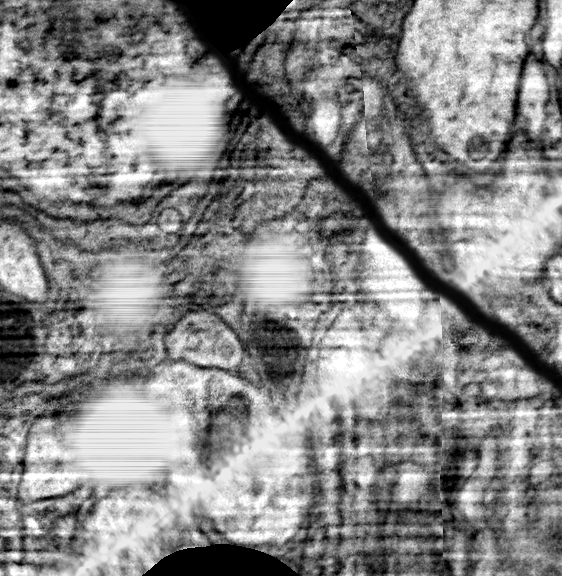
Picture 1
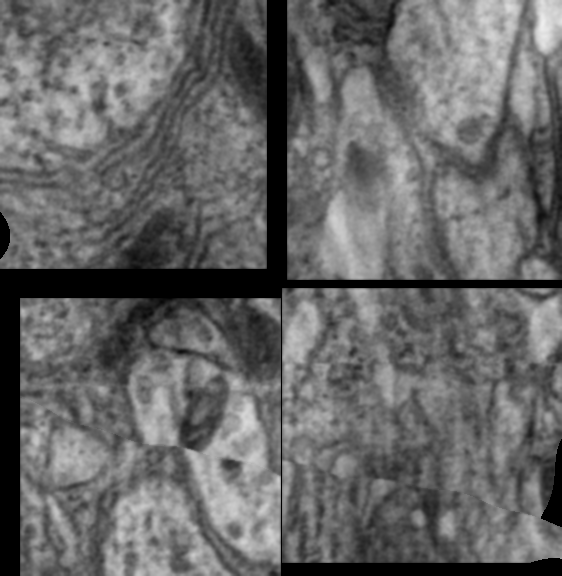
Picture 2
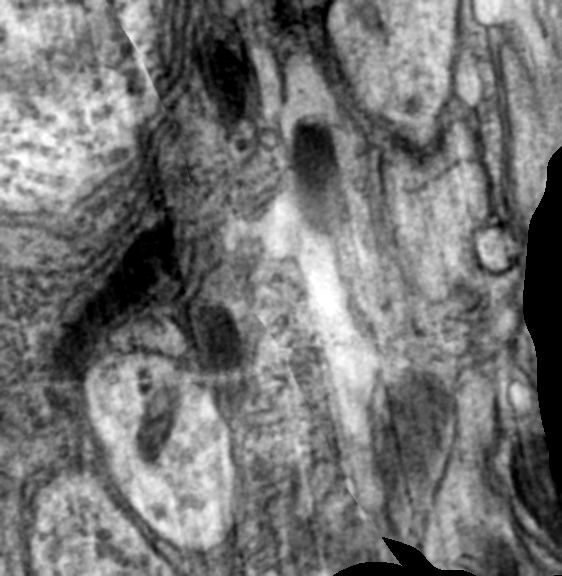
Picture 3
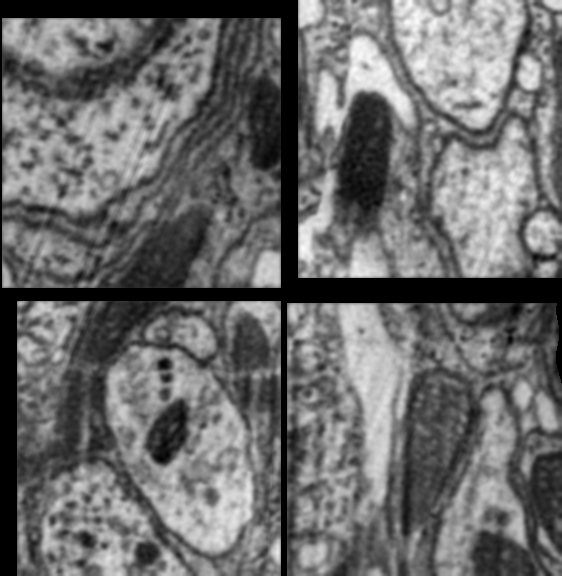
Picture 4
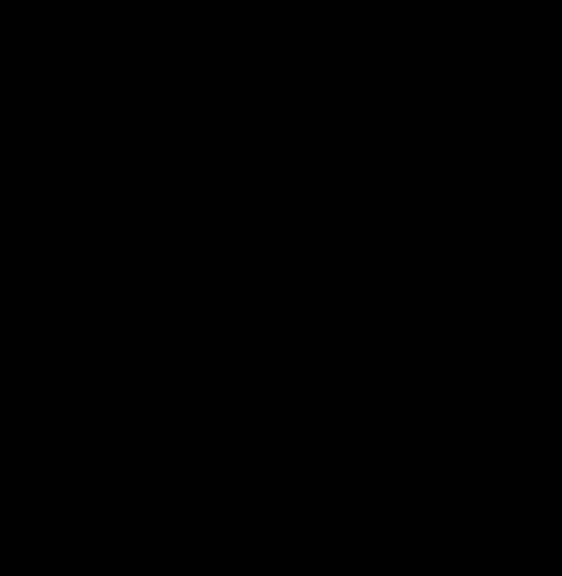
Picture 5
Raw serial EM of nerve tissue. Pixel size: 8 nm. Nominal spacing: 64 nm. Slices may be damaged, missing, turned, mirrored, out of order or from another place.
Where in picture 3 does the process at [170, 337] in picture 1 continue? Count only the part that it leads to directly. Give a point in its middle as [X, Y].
[145, 329]

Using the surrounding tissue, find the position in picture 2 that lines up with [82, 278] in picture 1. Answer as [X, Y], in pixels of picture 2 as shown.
[28, 231]

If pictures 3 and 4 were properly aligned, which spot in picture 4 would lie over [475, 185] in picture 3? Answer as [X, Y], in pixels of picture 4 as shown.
[526, 168]

